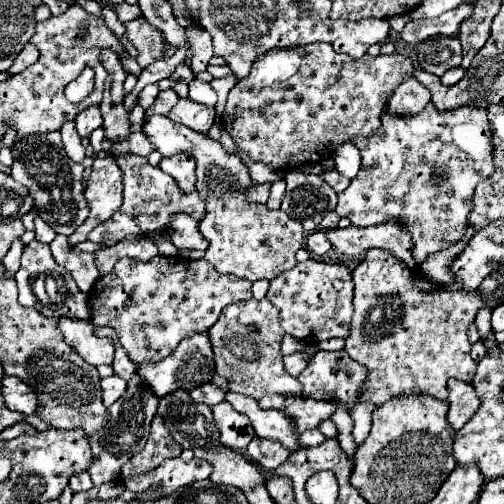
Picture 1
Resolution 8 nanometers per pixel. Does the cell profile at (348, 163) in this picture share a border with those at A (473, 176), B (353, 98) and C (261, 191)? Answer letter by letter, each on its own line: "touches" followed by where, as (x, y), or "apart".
A: touches (361, 159)
B: touches (340, 144)
C: apart

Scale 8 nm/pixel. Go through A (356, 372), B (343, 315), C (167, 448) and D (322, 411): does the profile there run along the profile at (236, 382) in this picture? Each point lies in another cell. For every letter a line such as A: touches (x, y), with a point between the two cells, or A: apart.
A: touches (300, 384)
B: touches (279, 314)
C: apart
D: touches (279, 393)

